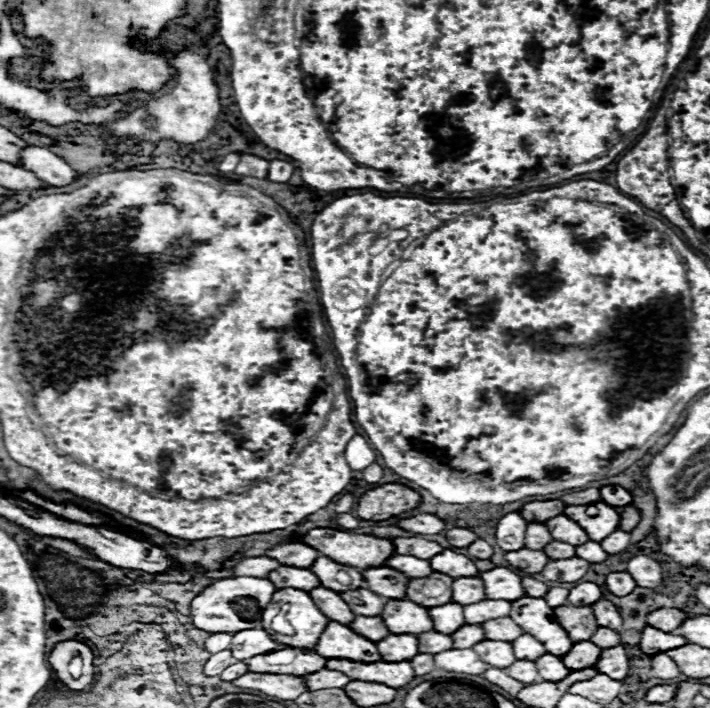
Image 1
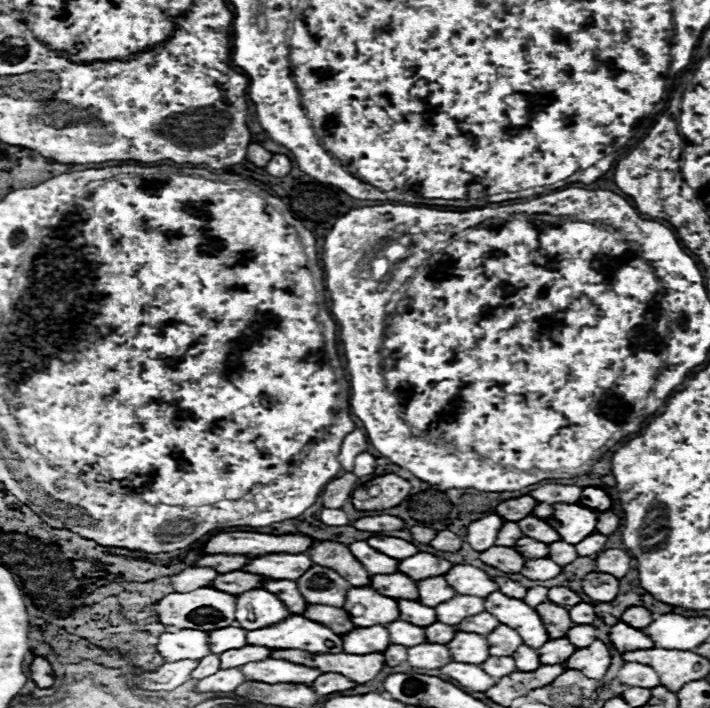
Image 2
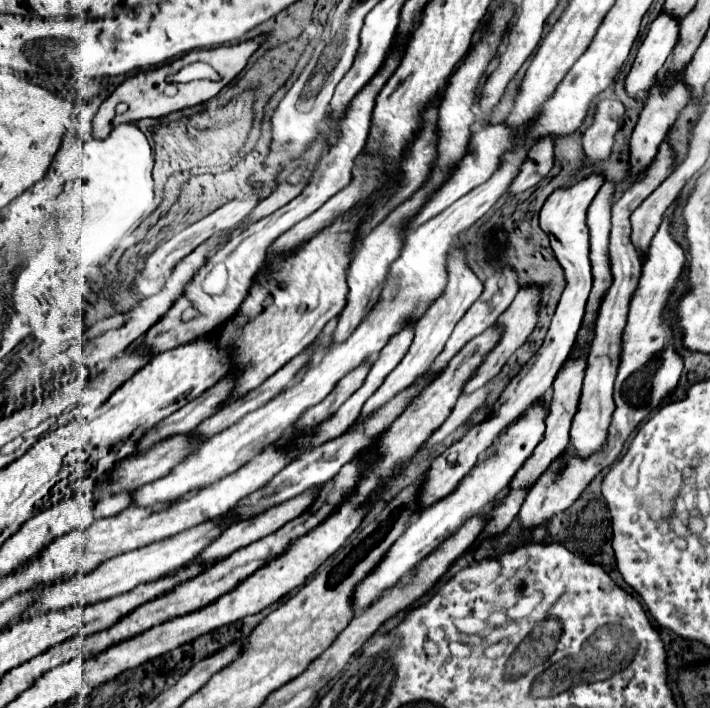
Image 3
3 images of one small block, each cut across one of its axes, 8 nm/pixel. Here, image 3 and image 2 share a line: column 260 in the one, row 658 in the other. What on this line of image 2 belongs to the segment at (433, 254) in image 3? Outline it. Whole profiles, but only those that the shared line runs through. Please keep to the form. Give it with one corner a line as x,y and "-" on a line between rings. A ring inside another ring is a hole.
424,642
424,644
408,648
408,664
412,668
434,670
434,668
442,668
448,662
452,662
452,656
444,644

